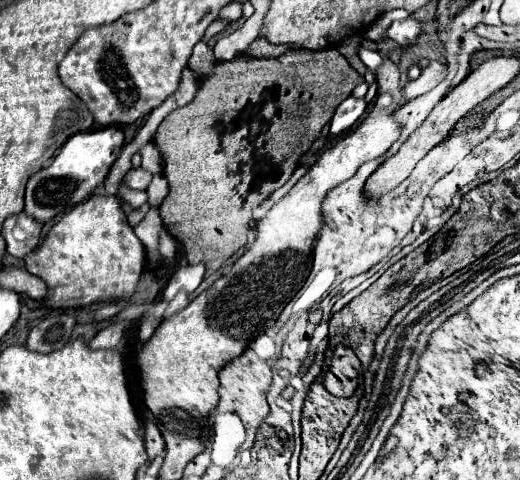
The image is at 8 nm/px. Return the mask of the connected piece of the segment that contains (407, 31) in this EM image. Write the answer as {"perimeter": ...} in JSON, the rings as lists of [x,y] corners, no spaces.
{"perimeter":[[[409,16],[405,20],[399,20],[399,22],[393,22],[387,30],[387,36],[393,38],[397,44],[401,46],[409,46],[409,44],[415,44],[417,38],[421,34],[421,22],[415,18],[415,16]]]}

